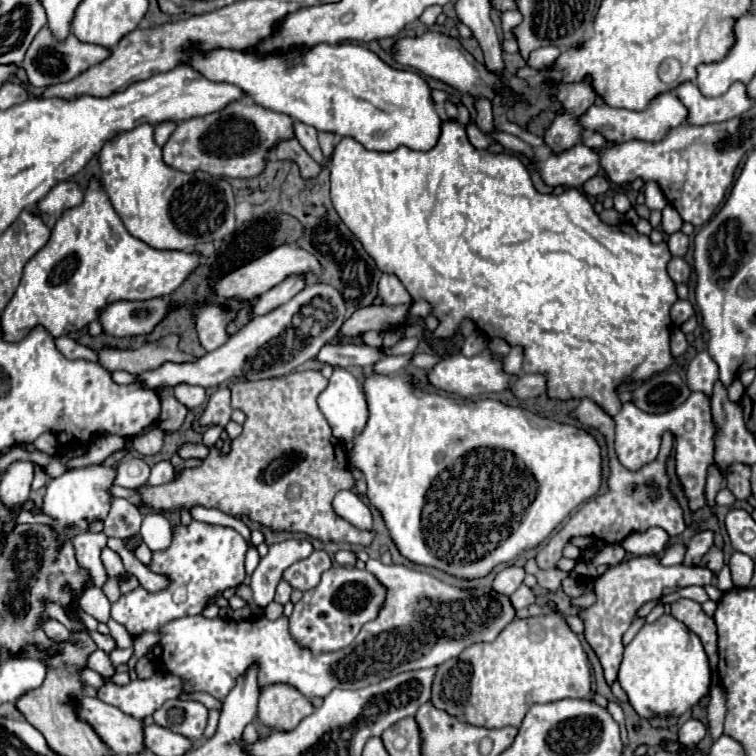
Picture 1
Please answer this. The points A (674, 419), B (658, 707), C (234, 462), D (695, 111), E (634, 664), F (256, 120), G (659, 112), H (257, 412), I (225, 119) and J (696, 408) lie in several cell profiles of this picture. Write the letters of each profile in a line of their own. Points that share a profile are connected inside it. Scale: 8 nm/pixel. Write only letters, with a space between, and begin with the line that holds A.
A J
B E
C H
D
F I
G

